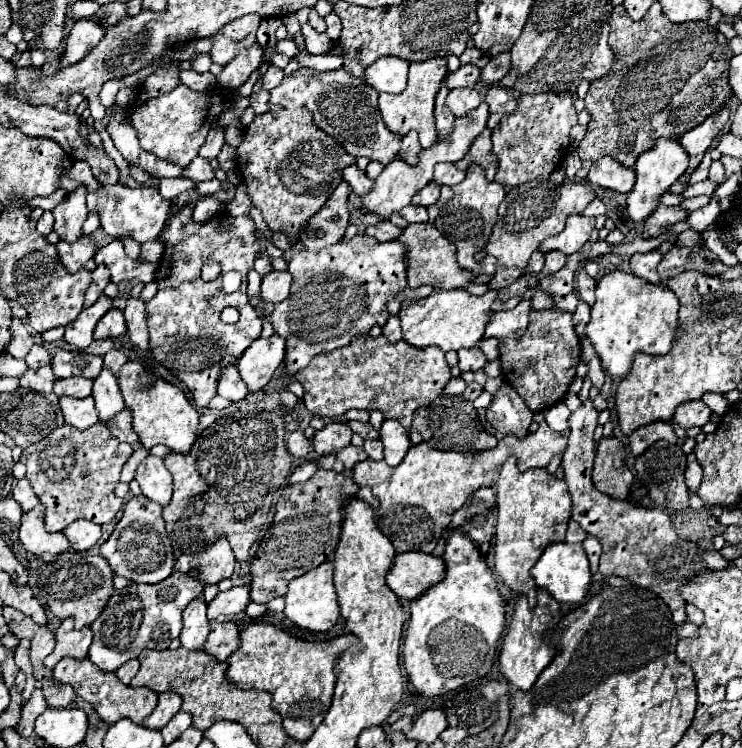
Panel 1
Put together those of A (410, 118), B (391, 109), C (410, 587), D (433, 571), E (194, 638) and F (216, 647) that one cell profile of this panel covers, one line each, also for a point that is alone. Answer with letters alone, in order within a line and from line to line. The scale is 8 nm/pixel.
A B
C D
E
F

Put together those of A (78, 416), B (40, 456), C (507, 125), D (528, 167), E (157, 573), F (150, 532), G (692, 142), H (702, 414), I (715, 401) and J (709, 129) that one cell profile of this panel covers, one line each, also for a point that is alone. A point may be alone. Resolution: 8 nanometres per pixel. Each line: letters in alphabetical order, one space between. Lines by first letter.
A
B
C D
E F
G J
H
I

